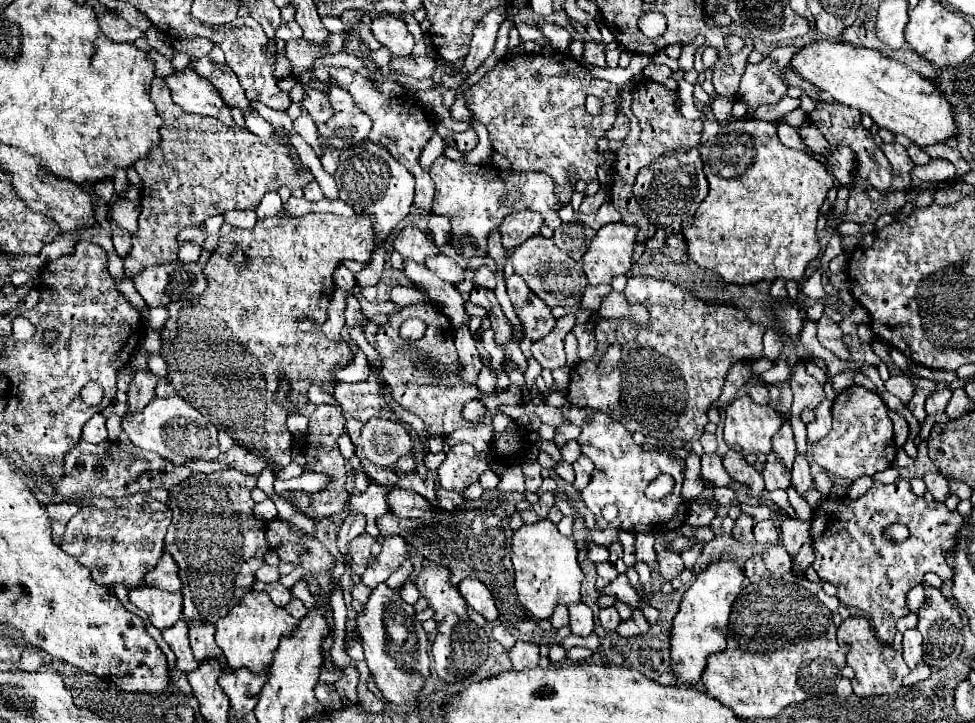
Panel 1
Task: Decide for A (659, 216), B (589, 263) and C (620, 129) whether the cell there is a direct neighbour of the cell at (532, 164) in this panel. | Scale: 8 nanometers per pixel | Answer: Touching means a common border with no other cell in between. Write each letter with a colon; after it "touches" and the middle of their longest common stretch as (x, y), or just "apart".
A: apart
B: apart
C: touches (612, 124)

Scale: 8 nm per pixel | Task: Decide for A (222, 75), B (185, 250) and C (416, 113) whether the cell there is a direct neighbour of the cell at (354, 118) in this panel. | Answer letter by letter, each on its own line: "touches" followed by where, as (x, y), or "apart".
A: apart
B: apart
C: touches (356, 106)

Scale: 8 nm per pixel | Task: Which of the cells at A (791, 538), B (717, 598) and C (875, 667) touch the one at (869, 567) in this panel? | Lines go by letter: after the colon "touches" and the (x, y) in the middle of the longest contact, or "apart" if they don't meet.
A: touches (810, 532)
B: apart
C: touches (873, 631)

